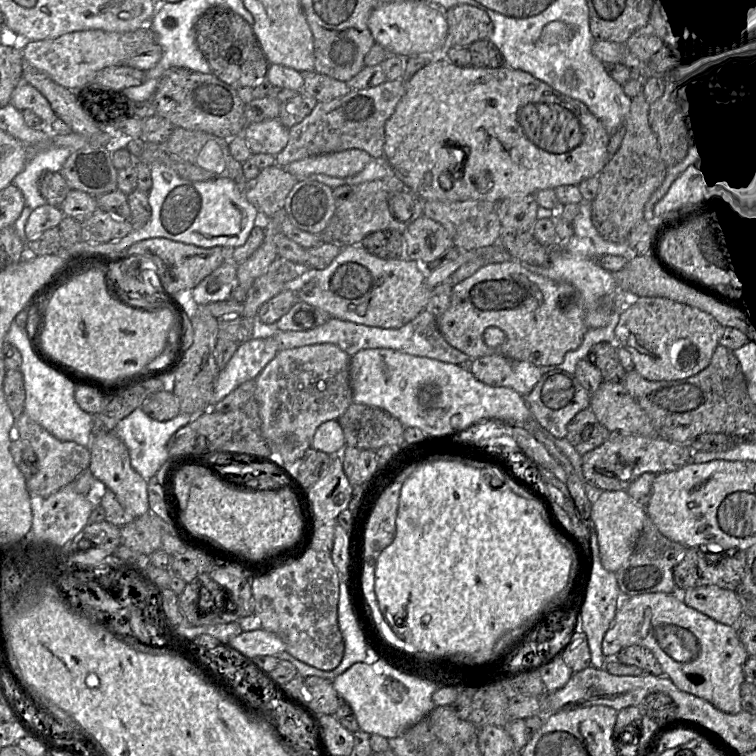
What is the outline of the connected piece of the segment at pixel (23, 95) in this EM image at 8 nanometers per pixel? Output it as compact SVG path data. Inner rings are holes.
M24 80L14 89L10 103L21 112L24 110L34 112L46 127L58 119L48 100L34 86Z

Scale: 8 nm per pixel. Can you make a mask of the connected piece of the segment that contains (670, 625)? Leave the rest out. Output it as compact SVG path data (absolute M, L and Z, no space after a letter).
M680 593L623 595L613 625L604 636L602 651L607 658L615 658L621 649L632 645L649 649L661 665L664 675L681 691L704 699L728 714L737 714L742 711L740 687L745 681L743 667L749 655L739 639L736 626L719 623L687 606Z

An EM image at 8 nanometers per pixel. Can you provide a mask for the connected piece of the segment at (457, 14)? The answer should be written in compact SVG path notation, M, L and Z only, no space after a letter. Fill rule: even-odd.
M460 4L443 11L448 22L446 48L468 47L477 40L489 39L493 32L487 13L472 5Z

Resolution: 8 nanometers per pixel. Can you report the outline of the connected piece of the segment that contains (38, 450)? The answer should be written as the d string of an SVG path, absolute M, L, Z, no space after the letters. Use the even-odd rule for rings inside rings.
M25 412L15 417L10 430L11 442L16 439L27 440L37 456L37 471L26 480L31 496L49 496L73 482L82 472L88 470L90 450L73 441L62 441L53 436L41 425L31 419Z

